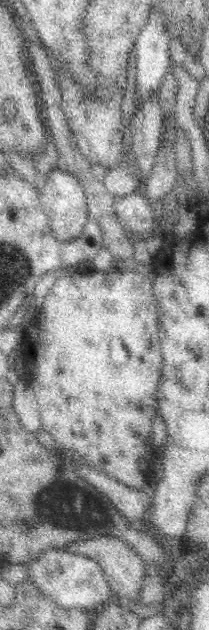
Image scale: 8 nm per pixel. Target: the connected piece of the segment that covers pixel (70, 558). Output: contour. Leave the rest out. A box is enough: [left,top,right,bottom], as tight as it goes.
[24,549,114,611]

